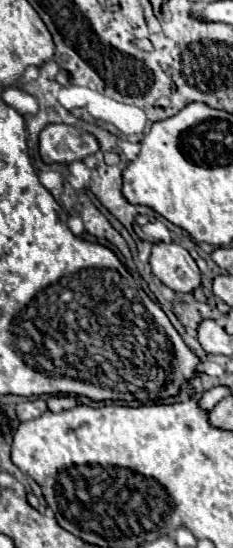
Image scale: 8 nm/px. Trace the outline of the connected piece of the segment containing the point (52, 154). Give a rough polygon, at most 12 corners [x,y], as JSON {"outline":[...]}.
{"outline":[[53,123],[39,135],[45,163],[73,163],[99,151],[91,133]]}

